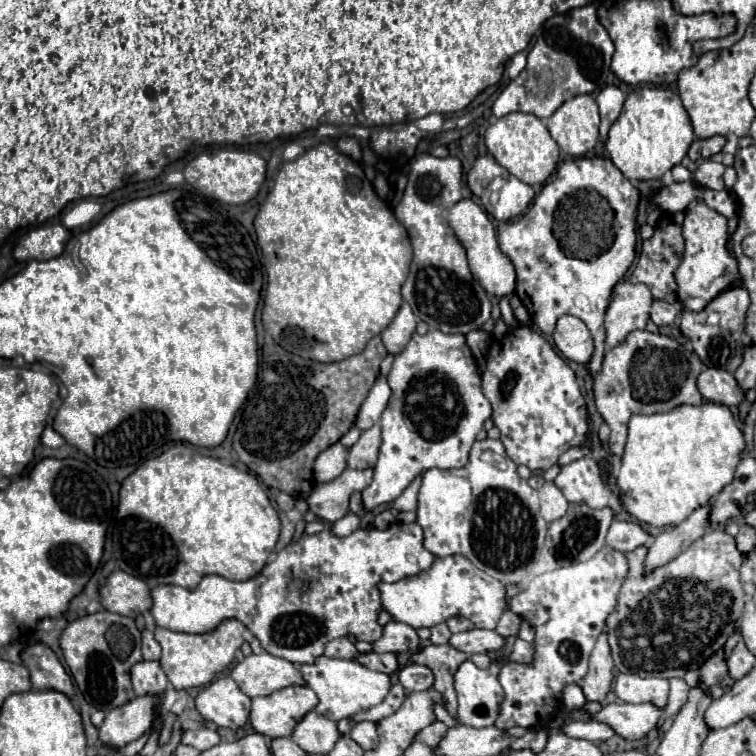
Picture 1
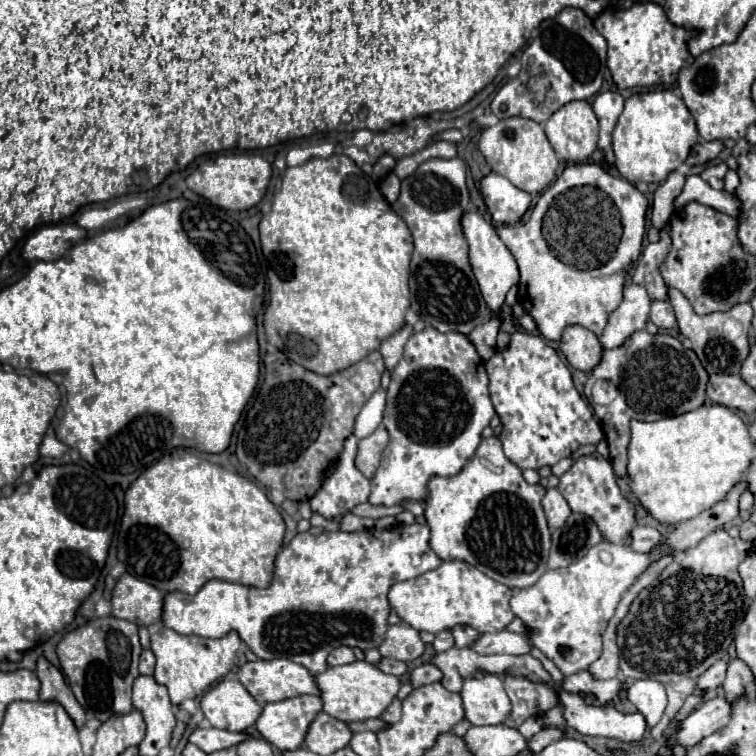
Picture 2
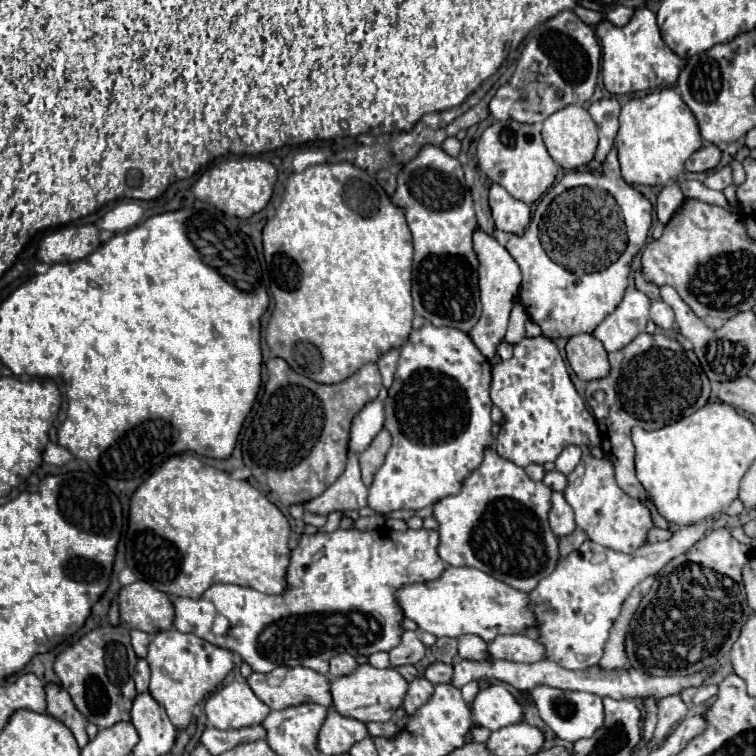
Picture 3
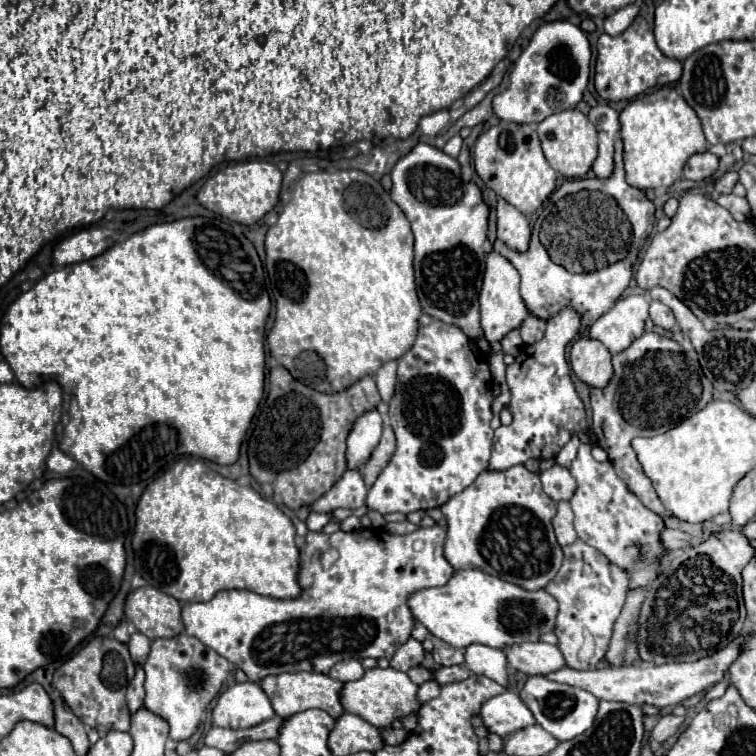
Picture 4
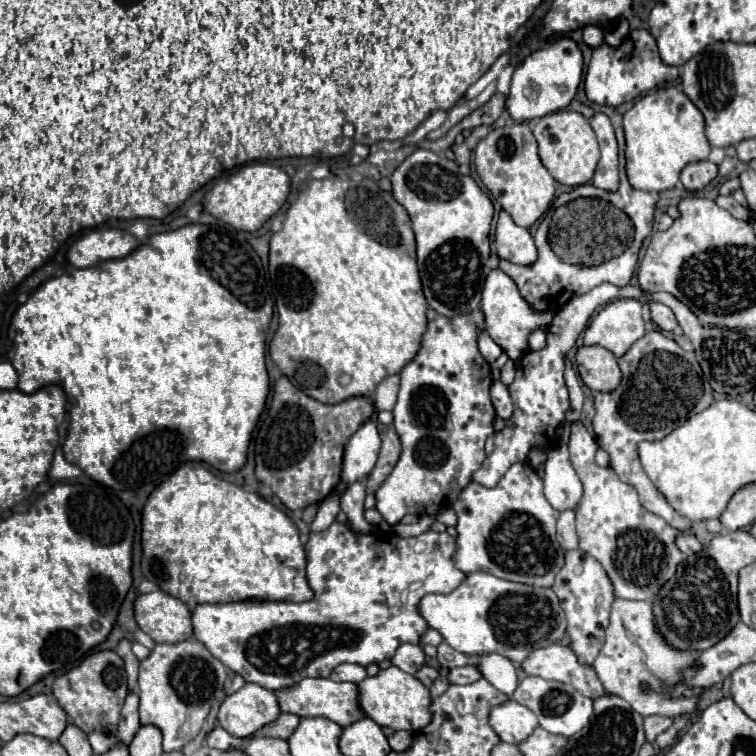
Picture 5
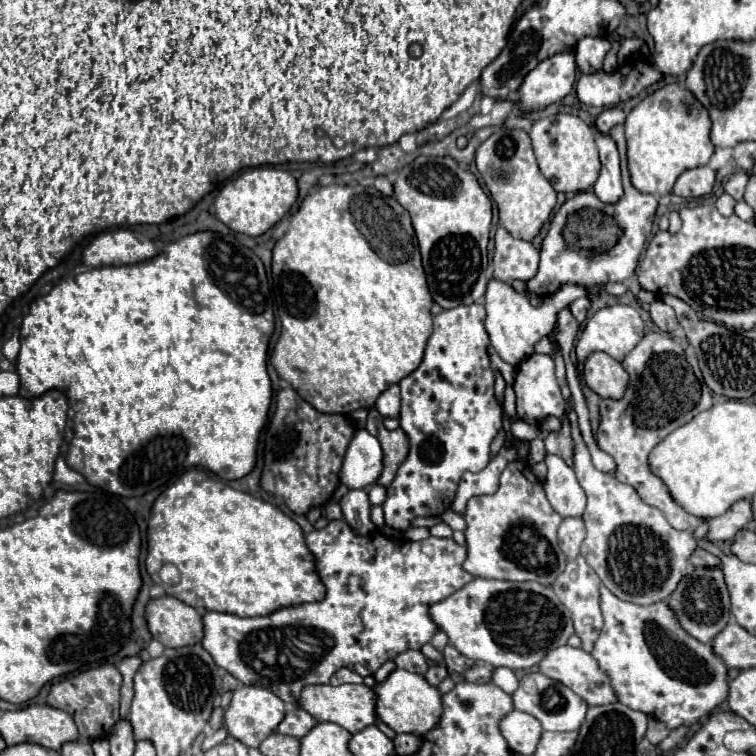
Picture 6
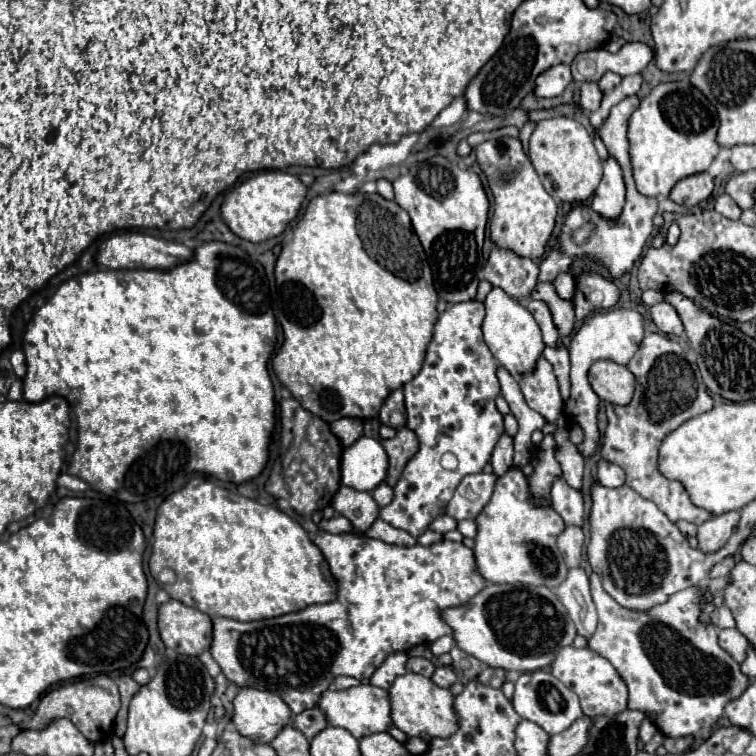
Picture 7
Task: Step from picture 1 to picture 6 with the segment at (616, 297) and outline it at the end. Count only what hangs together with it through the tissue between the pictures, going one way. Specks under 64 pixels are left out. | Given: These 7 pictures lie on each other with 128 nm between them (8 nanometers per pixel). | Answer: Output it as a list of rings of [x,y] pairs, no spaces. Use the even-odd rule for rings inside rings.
[[[614,304],[614,306],[606,306],[602,310],[598,310],[586,322],[586,328],[578,338],[578,344],[576,344],[576,354],[578,354],[578,360],[580,360],[578,370],[582,370],[586,356],[590,352],[596,352],[596,350],[610,354],[614,360],[624,360],[626,354],[642,340],[642,336],[644,336],[644,322],[640,318],[638,308],[632,308],[632,306],[626,306],[626,304]]]

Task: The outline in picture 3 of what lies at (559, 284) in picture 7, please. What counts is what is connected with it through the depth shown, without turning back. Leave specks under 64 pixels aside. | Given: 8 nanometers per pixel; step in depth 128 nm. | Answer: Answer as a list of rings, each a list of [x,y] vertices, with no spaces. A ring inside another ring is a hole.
[[[482,228],[474,230],[474,250],[478,256],[478,284],[480,284],[480,300],[482,300],[482,318],[478,320],[478,324],[472,328],[472,332],[468,332],[468,336],[472,338],[472,342],[478,346],[478,350],[492,360],[496,356],[496,346],[500,344],[500,340],[506,334],[506,326],[508,326],[508,316],[512,310],[512,298],[518,292],[520,286],[520,268],[516,264],[516,260],[510,256],[510,252],[498,244],[498,240],[490,234],[486,234]]]

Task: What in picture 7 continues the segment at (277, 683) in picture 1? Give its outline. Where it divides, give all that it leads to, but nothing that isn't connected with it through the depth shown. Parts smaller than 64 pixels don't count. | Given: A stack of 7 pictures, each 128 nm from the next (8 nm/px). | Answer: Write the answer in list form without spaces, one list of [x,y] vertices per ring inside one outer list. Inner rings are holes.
[[[360,684],[356,688],[346,688],[346,690],[326,690],[320,696],[316,708],[324,712],[330,726],[346,728],[354,738],[362,738],[374,732],[386,732],[392,726],[388,692],[370,684]]]

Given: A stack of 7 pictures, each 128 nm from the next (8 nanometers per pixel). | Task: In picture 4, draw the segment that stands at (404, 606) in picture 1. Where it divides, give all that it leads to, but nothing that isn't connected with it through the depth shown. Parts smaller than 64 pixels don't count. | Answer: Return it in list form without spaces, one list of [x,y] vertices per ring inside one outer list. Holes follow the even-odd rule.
[[[478,568],[456,570],[448,584],[414,592],[408,598],[408,606],[414,618],[424,624],[432,636],[452,644],[454,648],[466,648],[474,642],[492,648],[504,648],[504,644],[538,642],[540,634],[552,632],[558,610],[556,600],[544,590],[530,592],[484,574]]]

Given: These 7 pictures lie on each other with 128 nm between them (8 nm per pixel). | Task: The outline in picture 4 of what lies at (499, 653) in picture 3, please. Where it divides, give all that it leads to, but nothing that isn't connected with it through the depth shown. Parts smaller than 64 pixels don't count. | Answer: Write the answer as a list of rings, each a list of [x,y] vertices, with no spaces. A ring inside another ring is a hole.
[[[524,642],[524,644],[512,644],[502,648],[502,652],[508,658],[508,666],[512,670],[528,672],[530,676],[534,674],[548,674],[554,672],[556,668],[564,668],[564,656],[562,652],[544,642]]]

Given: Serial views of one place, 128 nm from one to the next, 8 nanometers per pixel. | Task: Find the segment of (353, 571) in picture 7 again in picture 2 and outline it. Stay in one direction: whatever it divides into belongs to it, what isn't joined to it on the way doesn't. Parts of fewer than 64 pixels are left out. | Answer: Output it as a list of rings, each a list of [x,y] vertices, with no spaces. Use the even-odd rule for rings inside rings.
[[[398,524],[394,526],[392,530],[376,530],[375,526],[372,528],[366,528],[364,532],[322,532],[320,536],[312,536],[310,532],[302,532],[302,534],[296,534],[294,540],[282,548],[282,552],[276,556],[276,566],[274,566],[274,576],[272,576],[272,582],[268,588],[252,588],[252,596],[250,596],[250,588],[244,586],[244,584],[232,584],[232,582],[224,582],[224,580],[208,580],[200,592],[196,596],[188,596],[188,594],[182,594],[182,592],[168,592],[164,596],[164,610],[162,610],[162,622],[166,628],[172,628],[174,632],[178,634],[196,634],[196,636],[202,636],[202,638],[222,638],[224,634],[228,634],[230,630],[236,630],[240,634],[240,638],[246,642],[248,648],[252,648],[256,652],[258,658],[262,660],[272,660],[272,658],[288,658],[296,664],[302,664],[304,668],[308,668],[312,674],[318,674],[318,672],[324,672],[326,668],[326,656],[340,644],[344,646],[350,646],[350,648],[360,648],[360,650],[366,650],[366,648],[378,648],[384,640],[384,632],[388,628],[388,614],[390,614],[390,604],[388,604],[388,588],[396,582],[402,582],[402,580],[412,580],[428,570],[434,570],[442,564],[442,560],[432,552],[432,548],[428,546],[428,538],[430,538],[430,530],[426,524]]]

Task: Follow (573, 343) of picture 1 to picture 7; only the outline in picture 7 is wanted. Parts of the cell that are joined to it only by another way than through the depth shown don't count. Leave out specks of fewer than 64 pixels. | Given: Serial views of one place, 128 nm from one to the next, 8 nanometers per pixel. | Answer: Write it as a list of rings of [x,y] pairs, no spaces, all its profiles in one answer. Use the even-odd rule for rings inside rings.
[[[596,360],[590,368],[588,378],[592,390],[600,396],[600,400],[610,404],[628,404],[636,386],[632,372],[612,360]]]

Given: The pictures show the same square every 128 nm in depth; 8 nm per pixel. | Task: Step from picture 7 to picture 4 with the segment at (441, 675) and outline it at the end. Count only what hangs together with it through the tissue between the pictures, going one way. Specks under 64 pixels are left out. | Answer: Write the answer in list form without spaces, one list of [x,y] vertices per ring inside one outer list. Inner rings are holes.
[[[416,666],[416,668],[410,668],[410,670],[408,670],[408,676],[410,676],[410,680],[412,680],[414,684],[422,684],[422,682],[426,682],[426,680],[432,678],[432,672],[426,670],[424,666]]]

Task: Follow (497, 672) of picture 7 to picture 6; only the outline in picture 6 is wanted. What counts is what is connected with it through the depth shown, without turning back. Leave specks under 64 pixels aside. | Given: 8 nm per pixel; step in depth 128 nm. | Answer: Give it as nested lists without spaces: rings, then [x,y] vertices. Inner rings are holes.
[[[472,666],[468,668],[462,676],[466,682],[490,682],[490,674],[492,674],[492,666]]]

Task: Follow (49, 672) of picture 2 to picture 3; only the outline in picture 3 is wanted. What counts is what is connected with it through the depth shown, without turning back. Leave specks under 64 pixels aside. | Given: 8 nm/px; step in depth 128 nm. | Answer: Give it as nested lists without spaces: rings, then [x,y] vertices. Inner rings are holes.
[[[46,684],[46,712],[54,718],[58,718],[60,722],[64,722],[80,748],[84,748],[88,744],[88,734],[86,734],[86,720],[84,716],[76,710],[76,706],[72,704],[72,698],[68,696],[68,692],[58,686],[58,684]]]

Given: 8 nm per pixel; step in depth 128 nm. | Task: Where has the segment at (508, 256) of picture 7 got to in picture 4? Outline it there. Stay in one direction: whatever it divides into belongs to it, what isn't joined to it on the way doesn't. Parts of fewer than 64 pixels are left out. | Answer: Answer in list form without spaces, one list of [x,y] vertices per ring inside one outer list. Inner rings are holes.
[[[498,198],[496,214],[498,214],[498,238],[506,242],[510,248],[524,252],[530,240],[528,218],[518,208],[508,204],[504,198]]]

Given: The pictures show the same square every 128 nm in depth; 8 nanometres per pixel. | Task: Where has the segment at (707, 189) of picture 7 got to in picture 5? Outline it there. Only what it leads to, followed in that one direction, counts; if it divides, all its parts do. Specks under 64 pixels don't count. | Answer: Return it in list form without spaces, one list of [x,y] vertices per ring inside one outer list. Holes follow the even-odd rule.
[[[700,160],[700,162],[692,162],[688,164],[682,174],[680,180],[684,184],[686,190],[702,190],[710,180],[714,180],[718,174],[718,166],[710,160]]]

